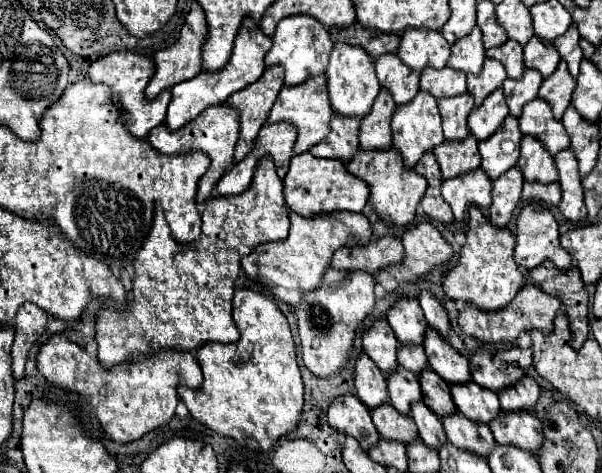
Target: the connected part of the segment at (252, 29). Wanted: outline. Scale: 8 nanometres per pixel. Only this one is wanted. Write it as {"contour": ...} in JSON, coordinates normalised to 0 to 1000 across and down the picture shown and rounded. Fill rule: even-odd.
{"contour":[[[407,38],[394,80],[390,80],[390,97],[384,110],[380,131],[360,148],[360,152],[334,152],[317,169],[307,169],[301,178],[291,178],[284,186],[284,220],[277,233],[277,254],[274,262],[281,266],[281,275],[297,275],[301,266],[314,262],[321,249],[327,249],[341,228],[354,224],[354,220],[370,220],[384,199],[404,190],[407,182],[420,178],[424,169],[434,165],[434,156],[440,152],[440,114],[450,101],[450,76],[440,76],[430,59],[430,51],[424,51],[417,38]]]}

